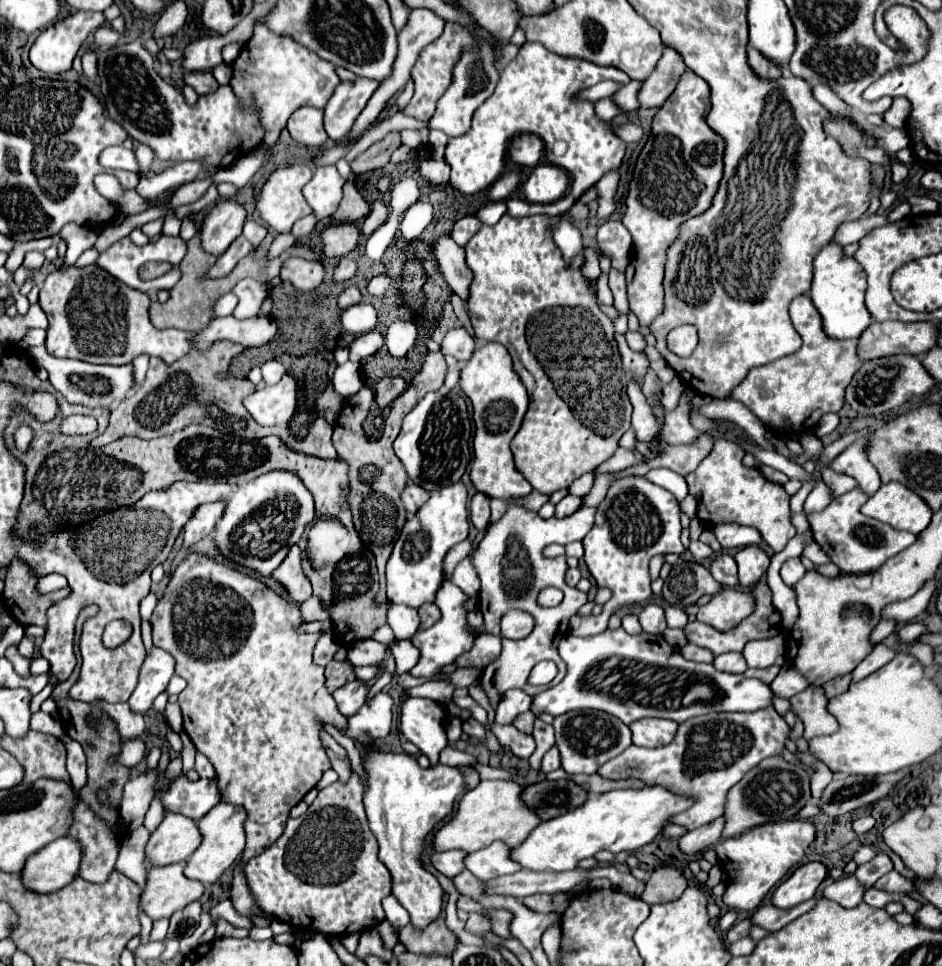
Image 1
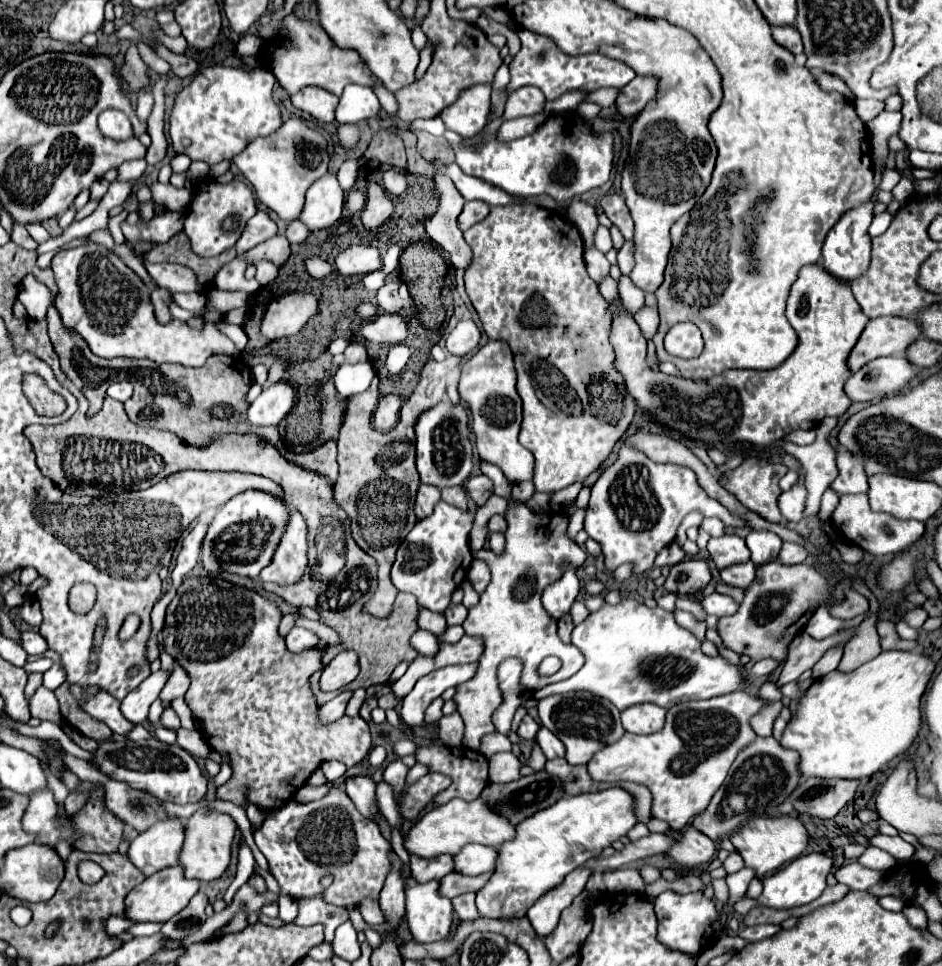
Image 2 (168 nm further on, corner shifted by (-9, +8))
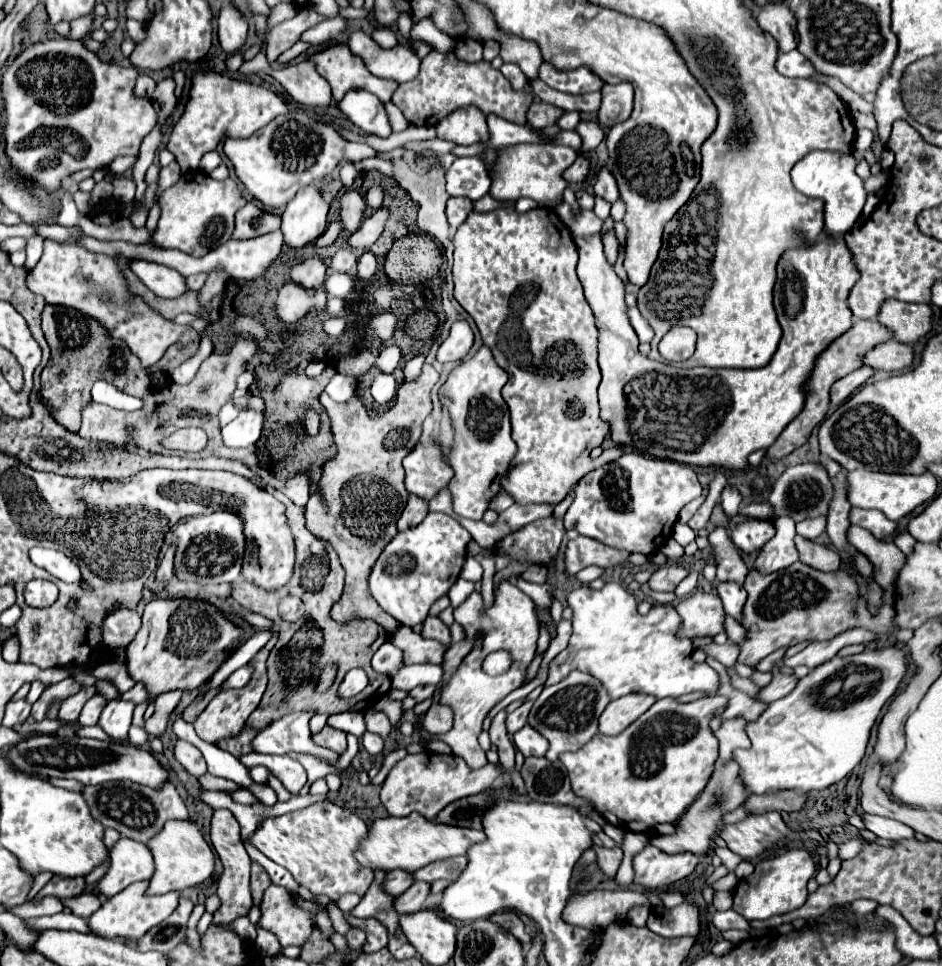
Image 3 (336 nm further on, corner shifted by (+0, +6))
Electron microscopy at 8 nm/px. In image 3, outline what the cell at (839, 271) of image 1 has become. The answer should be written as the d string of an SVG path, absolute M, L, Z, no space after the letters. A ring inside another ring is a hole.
M816 150L816 152L810 152L806 158L802 158L790 172L796 190L800 190L806 196L824 200L824 220L826 220L824 234L826 236L832 236L832 238L844 236L848 230L852 230L852 226L862 214L866 192L864 192L862 180L854 172L854 166L856 166L854 154L838 154L838 152L828 154L828 152Z

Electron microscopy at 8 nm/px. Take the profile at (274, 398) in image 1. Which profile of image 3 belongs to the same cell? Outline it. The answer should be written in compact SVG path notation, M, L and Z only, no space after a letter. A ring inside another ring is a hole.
M246 408L242 410L230 424L222 428L222 440L230 448L246 448L254 446L260 438L264 422L264 412Z

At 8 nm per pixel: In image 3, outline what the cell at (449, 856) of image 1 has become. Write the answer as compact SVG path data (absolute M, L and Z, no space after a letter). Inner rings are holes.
M392 870L386 878L386 892L392 894L392 896L400 896L404 894L404 890L408 890L408 886L412 884L412 872L406 872L406 870Z

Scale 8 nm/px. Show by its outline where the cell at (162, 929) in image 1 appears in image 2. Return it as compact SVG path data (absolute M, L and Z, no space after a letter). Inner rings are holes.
M141 922L141 924L133 924L133 926L127 930L127 934L131 934L131 936L153 936L153 934L157 934L157 932L161 930L161 926L163 926L163 924Z

